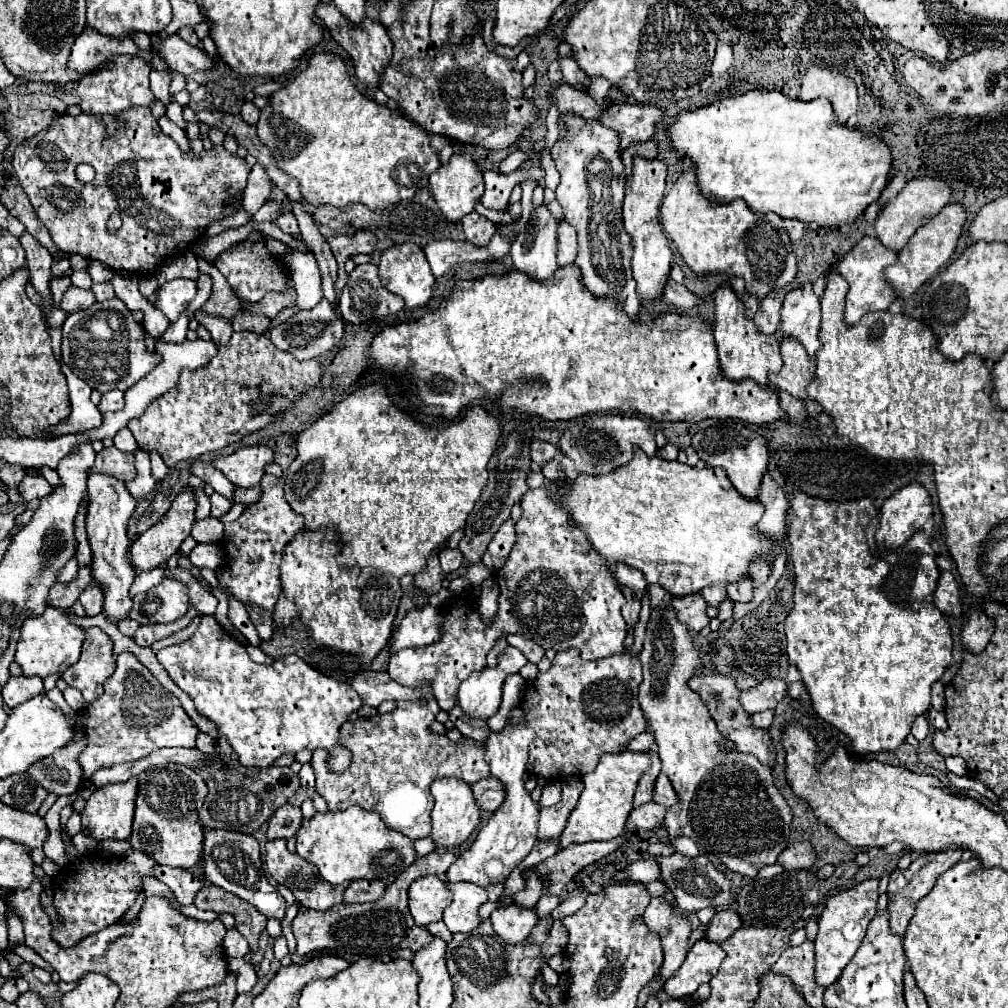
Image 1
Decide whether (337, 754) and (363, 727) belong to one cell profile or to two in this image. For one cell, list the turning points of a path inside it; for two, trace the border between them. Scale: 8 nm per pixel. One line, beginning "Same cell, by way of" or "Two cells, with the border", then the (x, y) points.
Two cells, with the border (343, 773), (346, 772), (353, 762), (351, 750), (347, 749), (346, 745), (343, 745), (340, 740), (340, 730), (348, 721)

